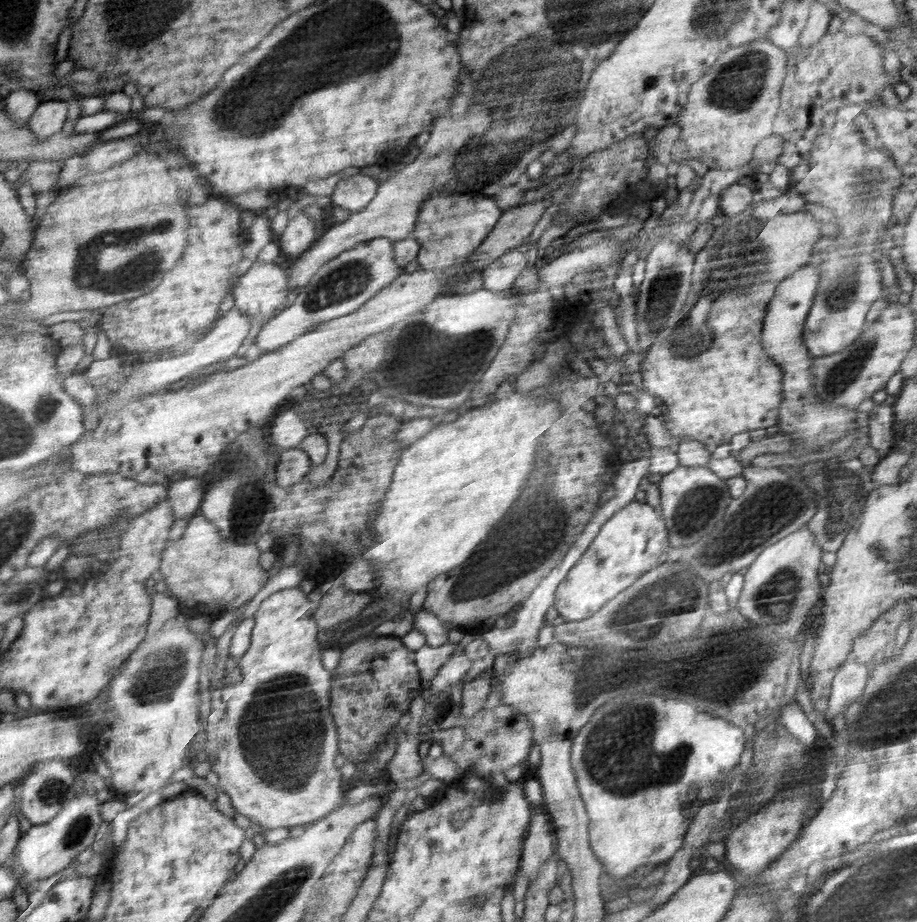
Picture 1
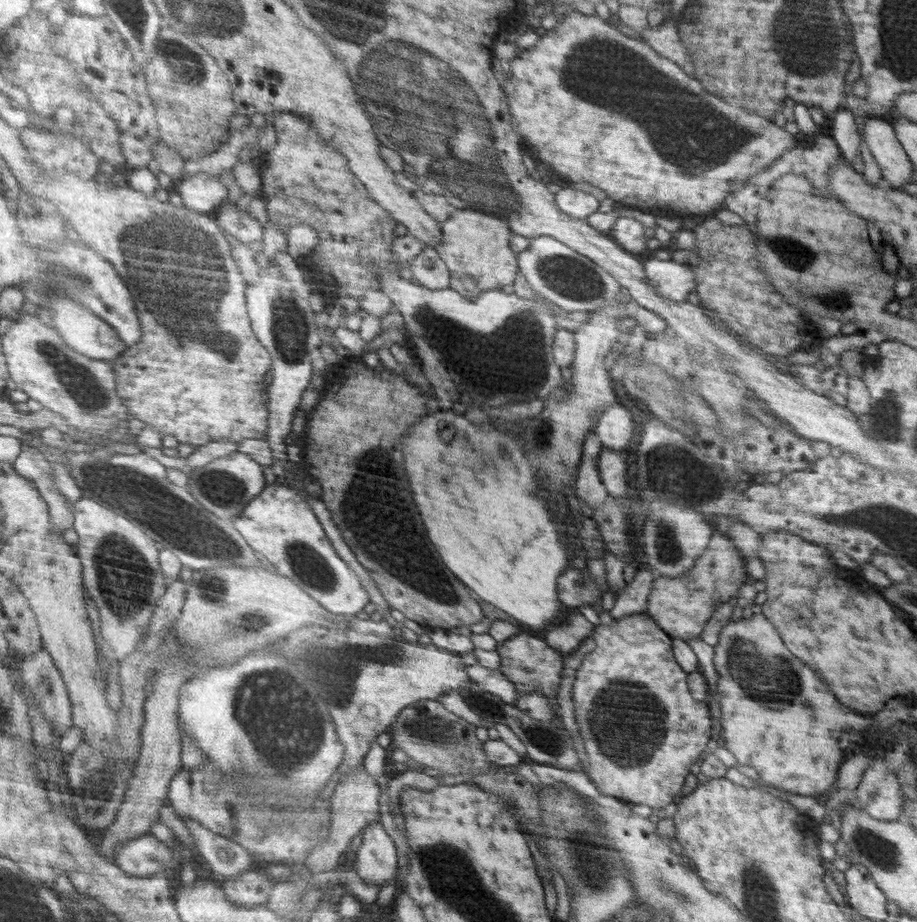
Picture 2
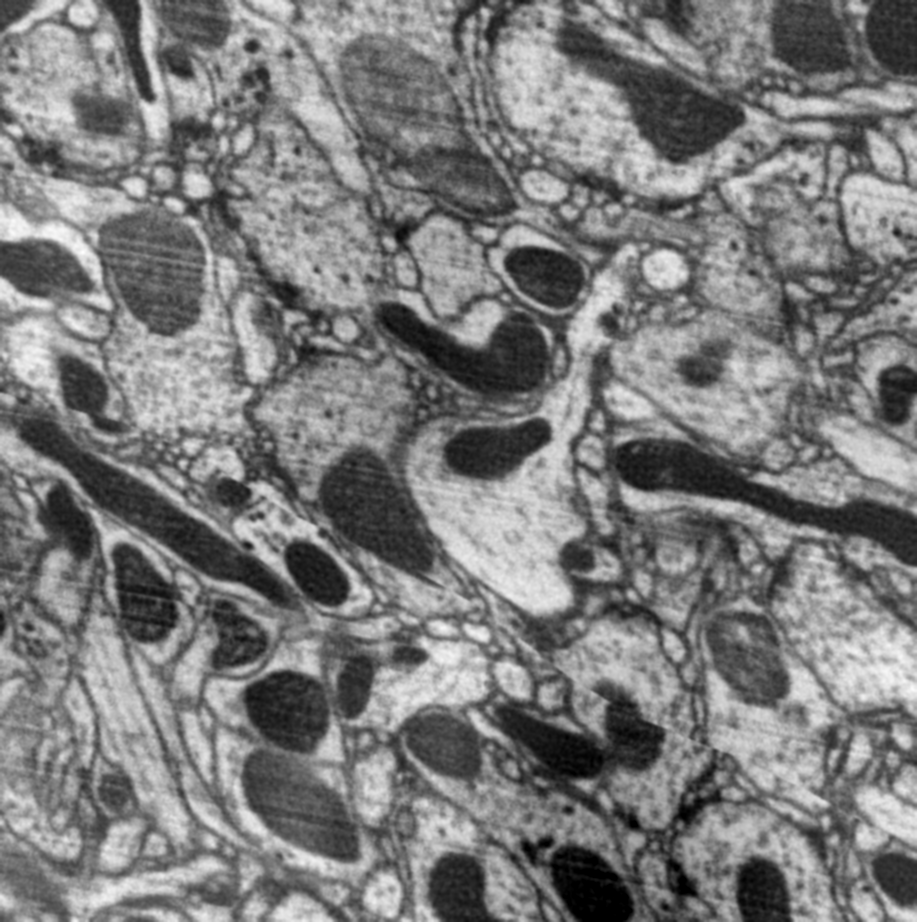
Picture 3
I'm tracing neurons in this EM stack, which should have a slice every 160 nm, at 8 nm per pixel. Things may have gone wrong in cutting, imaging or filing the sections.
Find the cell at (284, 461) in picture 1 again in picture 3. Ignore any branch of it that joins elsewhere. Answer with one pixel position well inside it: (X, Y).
(591, 451)

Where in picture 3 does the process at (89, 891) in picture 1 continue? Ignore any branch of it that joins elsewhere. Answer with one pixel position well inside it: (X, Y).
(864, 903)

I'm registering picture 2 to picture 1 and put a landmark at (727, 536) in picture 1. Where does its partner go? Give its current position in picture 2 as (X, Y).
(180, 516)

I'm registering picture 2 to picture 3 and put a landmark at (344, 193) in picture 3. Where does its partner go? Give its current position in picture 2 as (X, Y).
(372, 195)

